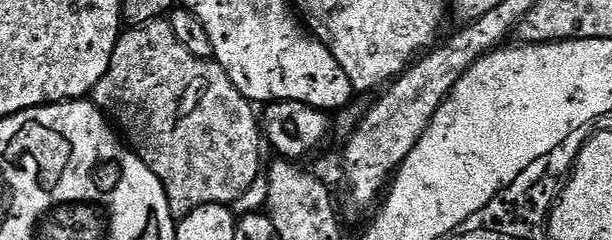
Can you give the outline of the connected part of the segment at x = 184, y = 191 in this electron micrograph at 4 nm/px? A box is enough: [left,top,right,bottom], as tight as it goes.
[92,20,264,220]

